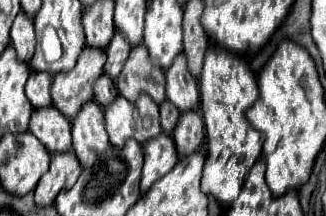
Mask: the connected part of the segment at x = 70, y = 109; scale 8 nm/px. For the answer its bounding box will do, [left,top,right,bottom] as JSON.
[51,46,105,118]

